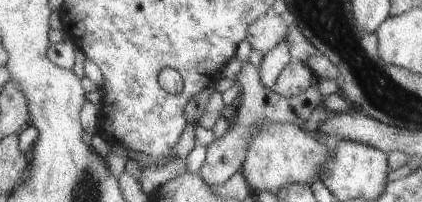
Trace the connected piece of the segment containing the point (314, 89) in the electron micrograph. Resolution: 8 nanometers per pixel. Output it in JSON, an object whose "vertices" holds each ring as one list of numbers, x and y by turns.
{"vertices":[[249,61,242,65,235,77,241,83,242,90,237,105,237,116,223,136,217,138,207,147,206,159,199,171,207,185,210,186,221,185,242,171,247,153,249,153,251,139,265,123,269,123,269,121,271,123,293,123,295,127,303,127,323,99,316,83,295,97,281,97,273,88,269,89,263,85,259,67]]}

